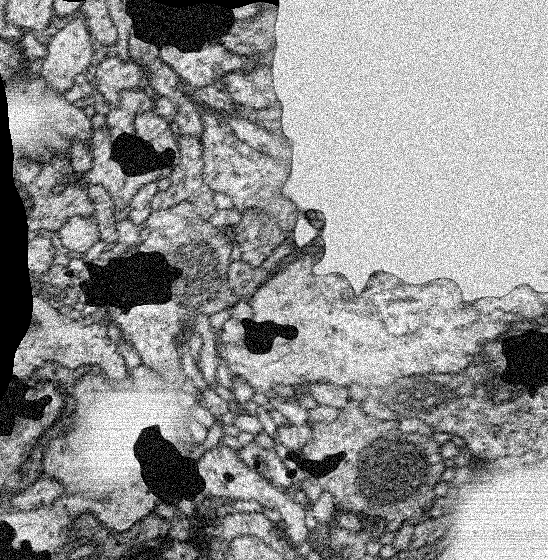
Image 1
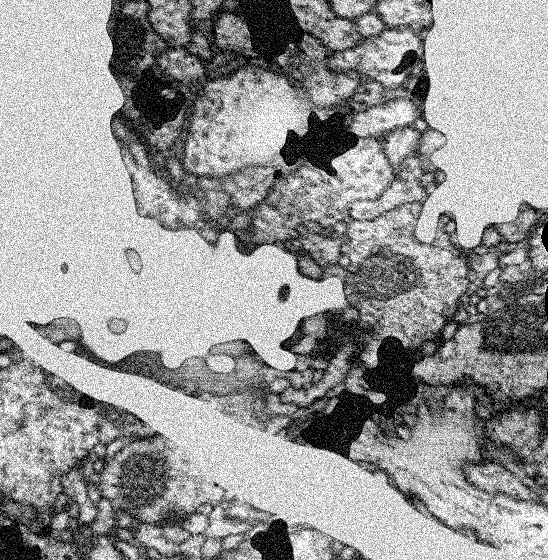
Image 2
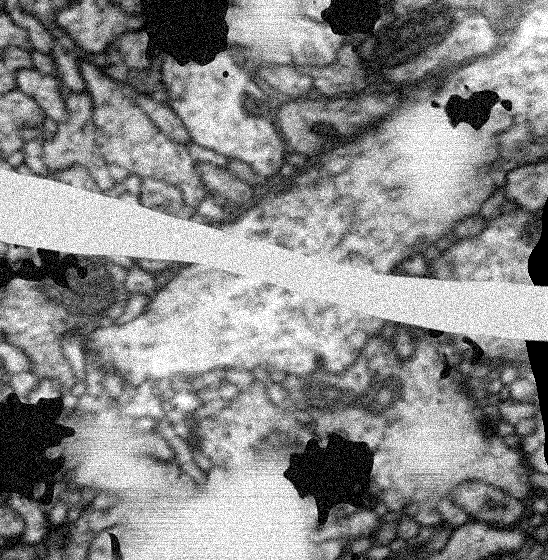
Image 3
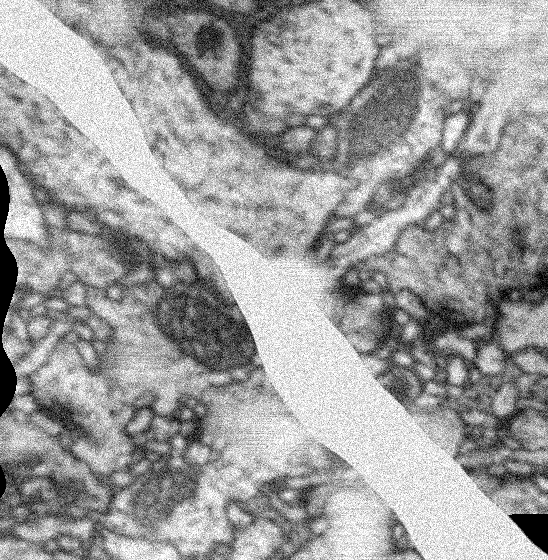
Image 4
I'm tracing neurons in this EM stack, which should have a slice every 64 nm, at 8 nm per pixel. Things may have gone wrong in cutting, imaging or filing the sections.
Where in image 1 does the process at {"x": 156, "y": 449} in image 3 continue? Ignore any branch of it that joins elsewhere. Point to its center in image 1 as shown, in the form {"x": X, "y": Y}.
{"x": 268, "y": 465}

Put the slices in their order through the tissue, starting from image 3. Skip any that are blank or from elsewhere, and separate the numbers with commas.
3, 1, 2, 4

